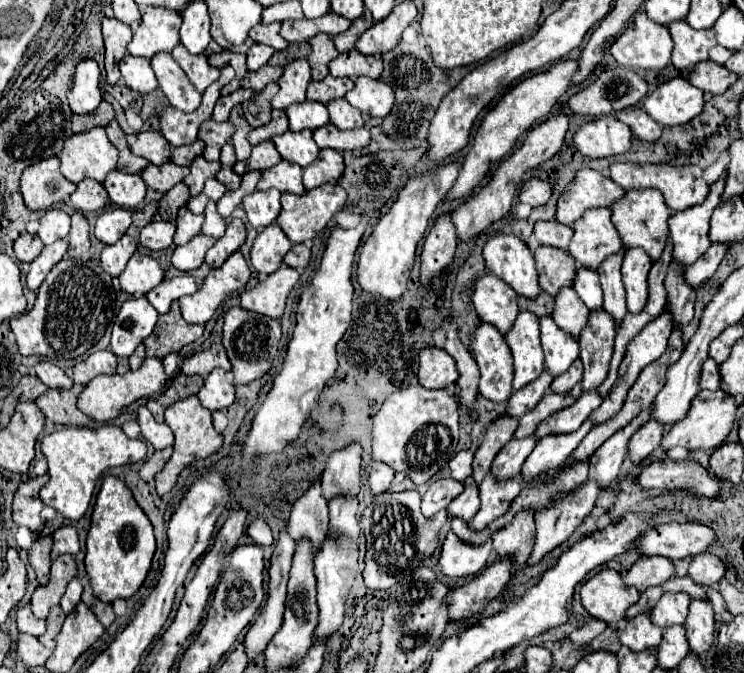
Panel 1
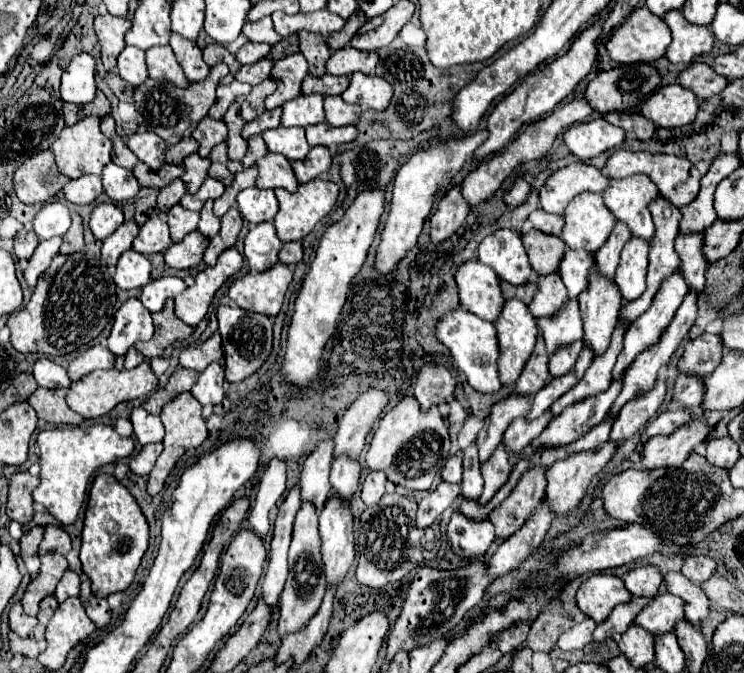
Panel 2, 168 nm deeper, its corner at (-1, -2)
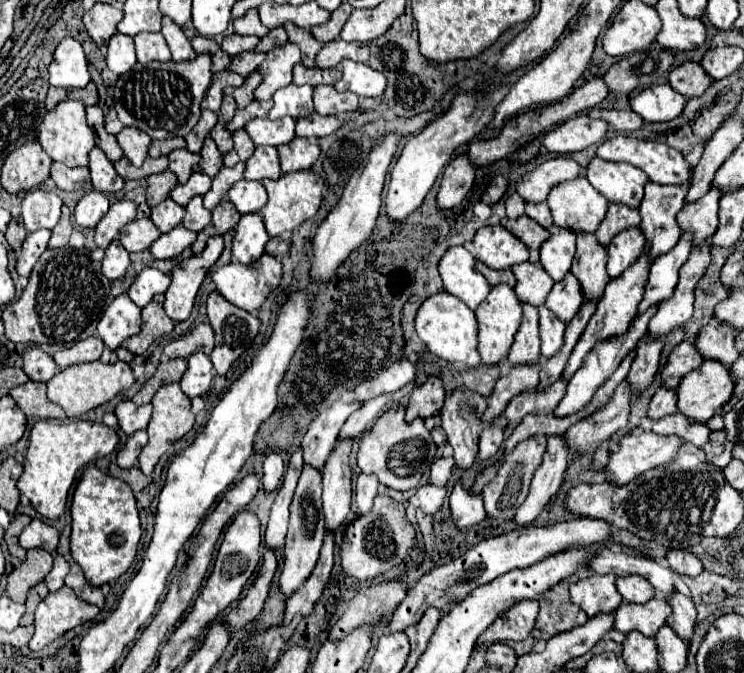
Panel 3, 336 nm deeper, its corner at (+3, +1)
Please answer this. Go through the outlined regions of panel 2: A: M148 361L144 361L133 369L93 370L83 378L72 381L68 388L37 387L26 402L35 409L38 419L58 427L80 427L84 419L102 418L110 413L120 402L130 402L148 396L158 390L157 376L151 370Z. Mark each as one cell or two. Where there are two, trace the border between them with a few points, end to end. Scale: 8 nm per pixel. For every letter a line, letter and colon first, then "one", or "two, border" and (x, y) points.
A: two, border (68, 388), (64, 396), (66, 404), (83, 419)

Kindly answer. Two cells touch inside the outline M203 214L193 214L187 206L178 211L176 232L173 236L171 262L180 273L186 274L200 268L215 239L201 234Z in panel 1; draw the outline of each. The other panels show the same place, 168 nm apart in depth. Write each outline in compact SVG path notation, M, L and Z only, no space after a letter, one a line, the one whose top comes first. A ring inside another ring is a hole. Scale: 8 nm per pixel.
M187 206L180 208L175 220L177 227L173 236L173 245L182 246L193 240L194 236L201 233L204 219L203 214L193 214Z
M200 233L194 236L188 244L173 246L171 262L174 268L182 274L200 268L202 262L205 261L206 253L214 244L215 239L212 236L205 236L205 234Z

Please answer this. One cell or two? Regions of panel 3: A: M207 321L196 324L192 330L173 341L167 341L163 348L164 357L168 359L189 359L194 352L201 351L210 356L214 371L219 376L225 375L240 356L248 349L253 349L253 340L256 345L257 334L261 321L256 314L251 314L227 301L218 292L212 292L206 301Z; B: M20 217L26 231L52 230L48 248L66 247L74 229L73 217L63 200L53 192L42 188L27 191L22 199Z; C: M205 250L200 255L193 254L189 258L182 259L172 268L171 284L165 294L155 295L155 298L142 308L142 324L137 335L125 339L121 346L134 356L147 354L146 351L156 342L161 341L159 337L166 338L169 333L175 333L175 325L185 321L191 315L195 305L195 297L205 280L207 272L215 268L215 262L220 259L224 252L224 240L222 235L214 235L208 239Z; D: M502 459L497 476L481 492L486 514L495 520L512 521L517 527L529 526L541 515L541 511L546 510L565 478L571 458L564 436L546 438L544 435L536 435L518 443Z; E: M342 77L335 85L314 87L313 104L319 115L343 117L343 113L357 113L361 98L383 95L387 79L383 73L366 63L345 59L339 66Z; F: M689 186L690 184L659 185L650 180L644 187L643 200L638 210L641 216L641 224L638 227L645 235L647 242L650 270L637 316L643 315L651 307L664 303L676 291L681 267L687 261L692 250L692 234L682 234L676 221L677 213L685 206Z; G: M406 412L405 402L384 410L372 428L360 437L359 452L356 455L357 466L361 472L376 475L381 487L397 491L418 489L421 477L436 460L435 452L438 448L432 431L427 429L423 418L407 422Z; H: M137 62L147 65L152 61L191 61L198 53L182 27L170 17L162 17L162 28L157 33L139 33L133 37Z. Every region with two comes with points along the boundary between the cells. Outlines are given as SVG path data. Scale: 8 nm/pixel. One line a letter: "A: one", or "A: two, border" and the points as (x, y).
A: two, border (207, 320), (214, 334), (214, 346), (210, 355)
B: two, border (64, 204), (61, 207), (60, 217), (53, 229)
C: two, border (164, 294), (163, 310), (176, 322)
D: two, border (547, 438), (542, 461), (535, 469), (528, 492), (516, 509), (512, 520)
E: two, border (331, 86), (340, 91), (348, 90), (359, 98)
F: two, border (682, 234), (672, 249), (664, 254), (660, 254), (650, 267)
G: one
H: two, border (160, 31), (164, 36), (172, 59)

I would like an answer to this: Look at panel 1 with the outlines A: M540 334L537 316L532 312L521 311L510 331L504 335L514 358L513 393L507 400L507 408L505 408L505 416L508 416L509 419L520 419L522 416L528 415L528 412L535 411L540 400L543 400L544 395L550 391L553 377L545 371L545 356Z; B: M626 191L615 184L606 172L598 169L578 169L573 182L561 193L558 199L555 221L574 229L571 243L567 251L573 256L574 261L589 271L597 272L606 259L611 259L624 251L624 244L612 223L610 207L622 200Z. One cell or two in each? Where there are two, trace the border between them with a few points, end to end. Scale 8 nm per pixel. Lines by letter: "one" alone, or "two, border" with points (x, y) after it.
A: two, border (545, 371), (525, 386), (513, 391)
B: two, border (609, 209), (607, 207), (595, 207), (587, 210), (570, 226)

